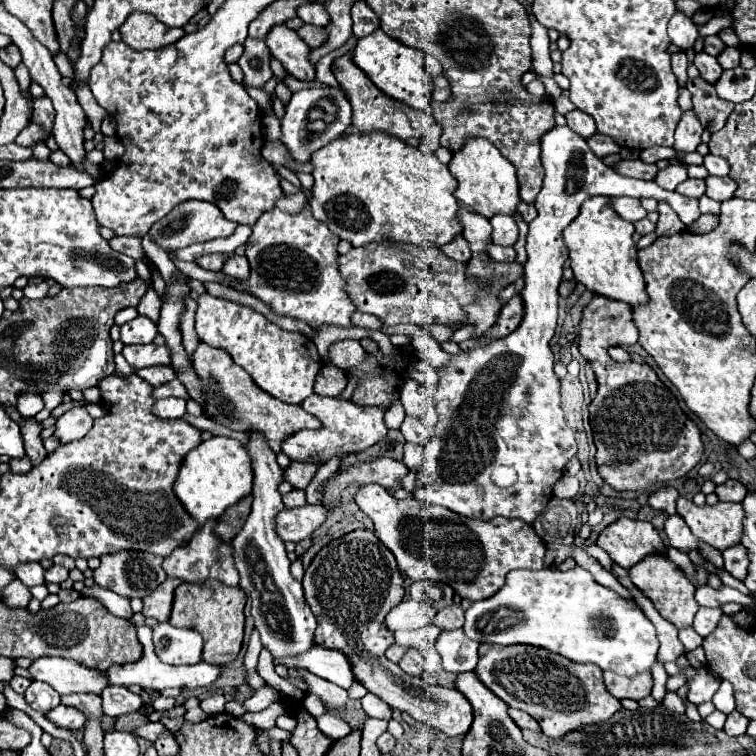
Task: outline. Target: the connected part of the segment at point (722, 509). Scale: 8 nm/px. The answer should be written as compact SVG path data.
M679 497L677 499L677 513L685 519L685 523L689 525L689 529L693 531L693 535L697 539L703 539L705 543L709 543L715 549L727 549L733 547L737 543L741 543L743 537L743 505L741 503L717 503L717 505L695 505L691 499Z

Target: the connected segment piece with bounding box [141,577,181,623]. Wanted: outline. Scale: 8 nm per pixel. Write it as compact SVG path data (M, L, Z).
M165 579L151 595L143 597L143 615L153 617L157 621L167 621L171 613L171 603L173 603L173 591L175 587L181 585L179 579Z

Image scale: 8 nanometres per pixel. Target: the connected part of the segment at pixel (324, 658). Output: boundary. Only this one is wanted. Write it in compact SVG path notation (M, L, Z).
M317 647L311 653L297 655L297 657L285 657L285 659L275 659L275 663L283 663L285 667L305 667L307 671L329 679L337 683L343 689L351 687L353 681L353 665L351 659L337 649L325 649Z

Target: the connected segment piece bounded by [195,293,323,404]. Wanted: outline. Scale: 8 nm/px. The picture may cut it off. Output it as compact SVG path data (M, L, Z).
M209 293L201 295L197 299L197 305L195 331L199 339L207 345L219 345L221 349L225 349L233 357L233 361L251 375L259 389L290 404L301 404L305 397L313 393L315 377L319 375L323 363L311 339L301 333L281 329L251 307L227 299L217 299Z

